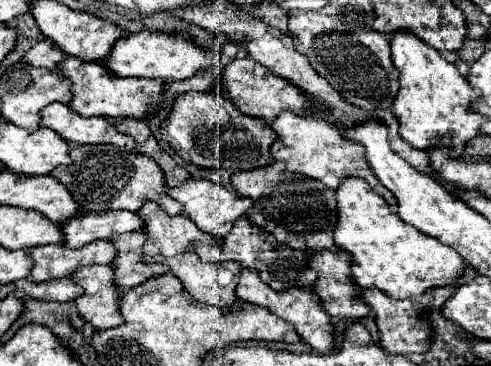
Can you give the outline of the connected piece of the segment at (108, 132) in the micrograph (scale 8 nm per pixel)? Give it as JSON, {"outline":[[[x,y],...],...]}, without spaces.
{"outline":[[[54,102],[42,112],[42,126],[52,128],[64,140],[74,144],[112,144],[124,152],[134,152],[136,142],[132,136],[120,134],[108,118],[84,118],[70,110],[70,106]]]}

